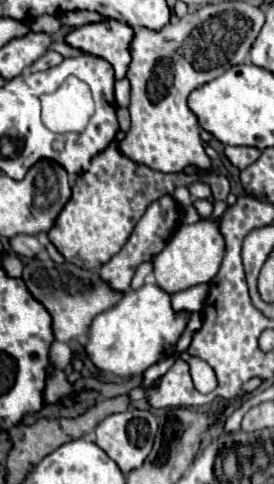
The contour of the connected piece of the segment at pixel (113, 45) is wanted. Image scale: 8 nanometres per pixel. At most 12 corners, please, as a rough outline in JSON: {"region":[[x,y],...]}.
{"region":[[113,19],[73,29],[65,43],[107,59],[115,79],[131,61],[133,29]]}

